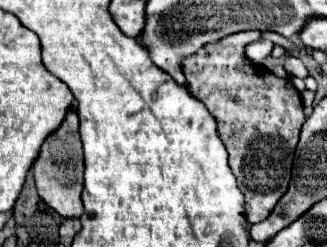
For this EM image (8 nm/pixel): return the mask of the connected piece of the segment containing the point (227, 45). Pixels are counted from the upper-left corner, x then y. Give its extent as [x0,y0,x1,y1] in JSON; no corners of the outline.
[181,30,305,223]

